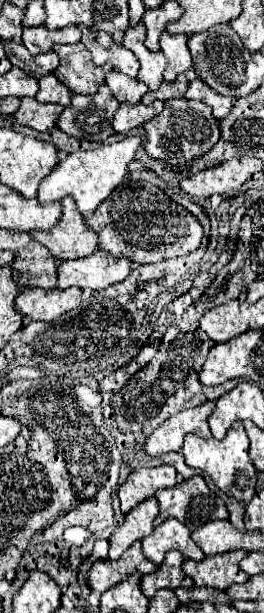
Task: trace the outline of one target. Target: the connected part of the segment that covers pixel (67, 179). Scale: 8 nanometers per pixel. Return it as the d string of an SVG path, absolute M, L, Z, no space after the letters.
M126 137L118 143L110 143L94 151L78 151L78 153L66 155L52 169L52 173L40 183L38 201L46 205L46 203L62 201L62 197L70 195L76 201L76 207L82 213L82 217L90 217L90 213L122 183L126 175L126 167L134 159L138 145L140 145L140 137Z

